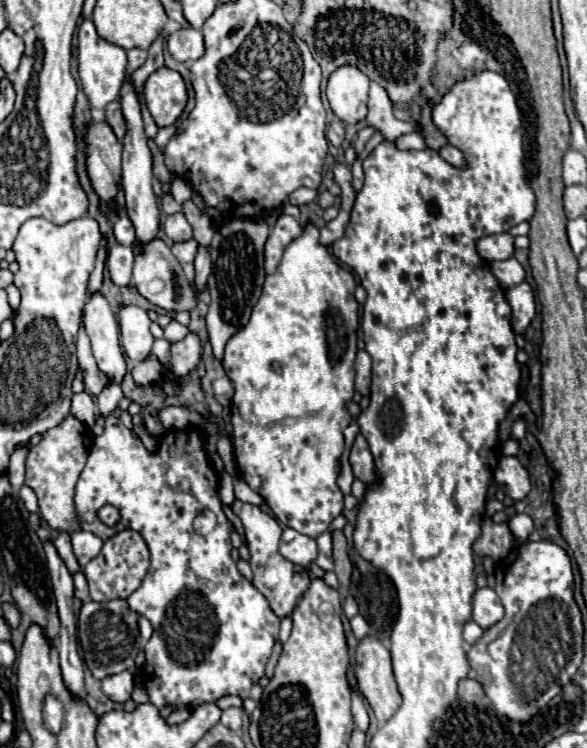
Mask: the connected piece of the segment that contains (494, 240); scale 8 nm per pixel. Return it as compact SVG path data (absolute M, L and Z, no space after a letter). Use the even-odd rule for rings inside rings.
M497 233L497 235L487 235L487 237L477 239L475 249L483 261L491 263L497 259L513 257L515 245L513 245L513 237L509 233Z

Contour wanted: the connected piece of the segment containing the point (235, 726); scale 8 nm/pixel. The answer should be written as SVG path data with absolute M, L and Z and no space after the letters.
M229 707L223 711L221 715L221 723L233 731L239 731L241 729L241 721L243 721L243 707Z

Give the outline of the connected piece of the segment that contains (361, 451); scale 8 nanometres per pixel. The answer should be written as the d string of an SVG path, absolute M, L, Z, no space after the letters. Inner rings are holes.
M357 435L353 447L351 447L351 455L349 455L349 463L353 467L353 475L357 479L361 479L363 483L371 483L371 479L375 479L375 471L373 471L373 455L369 451L369 445L365 441L363 435Z

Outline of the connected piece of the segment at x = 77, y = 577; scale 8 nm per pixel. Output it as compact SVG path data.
M75 573L73 581L75 581L75 597L81 599L81 601L87 601L89 599L89 589L87 589L85 575L83 573Z

